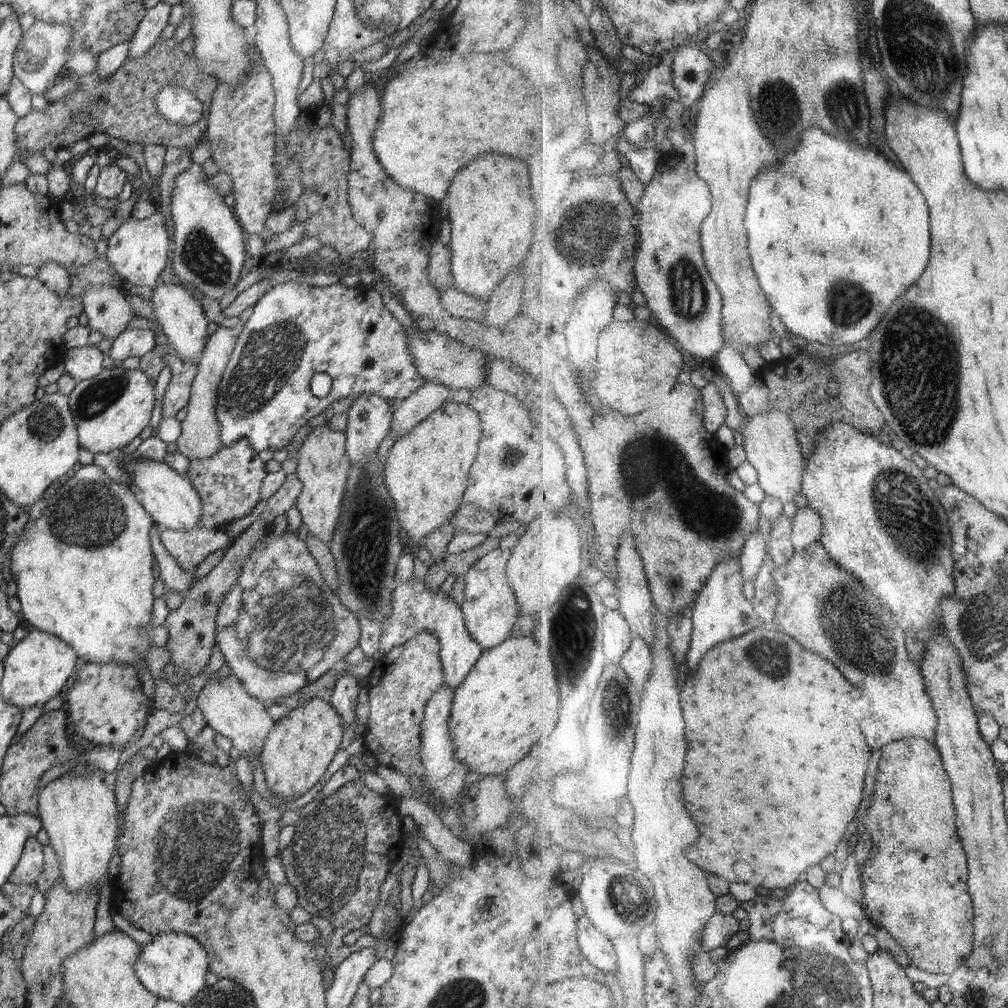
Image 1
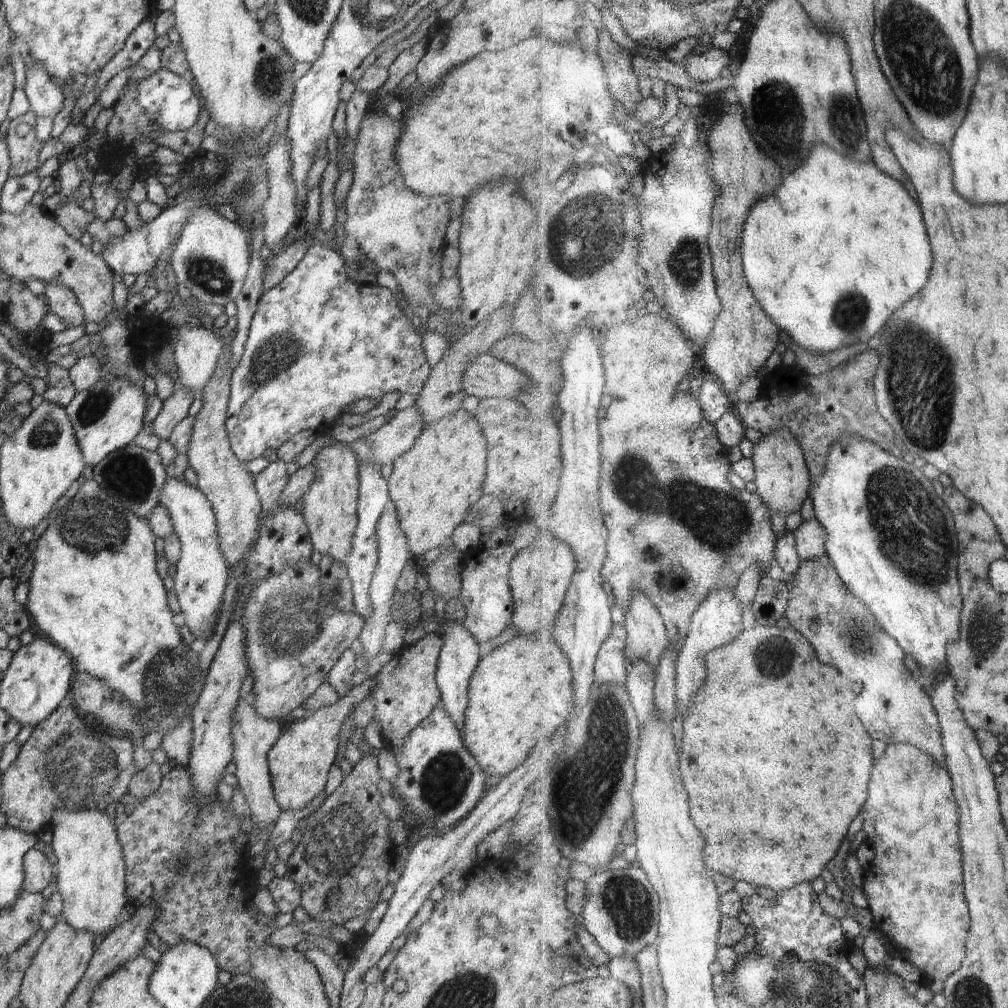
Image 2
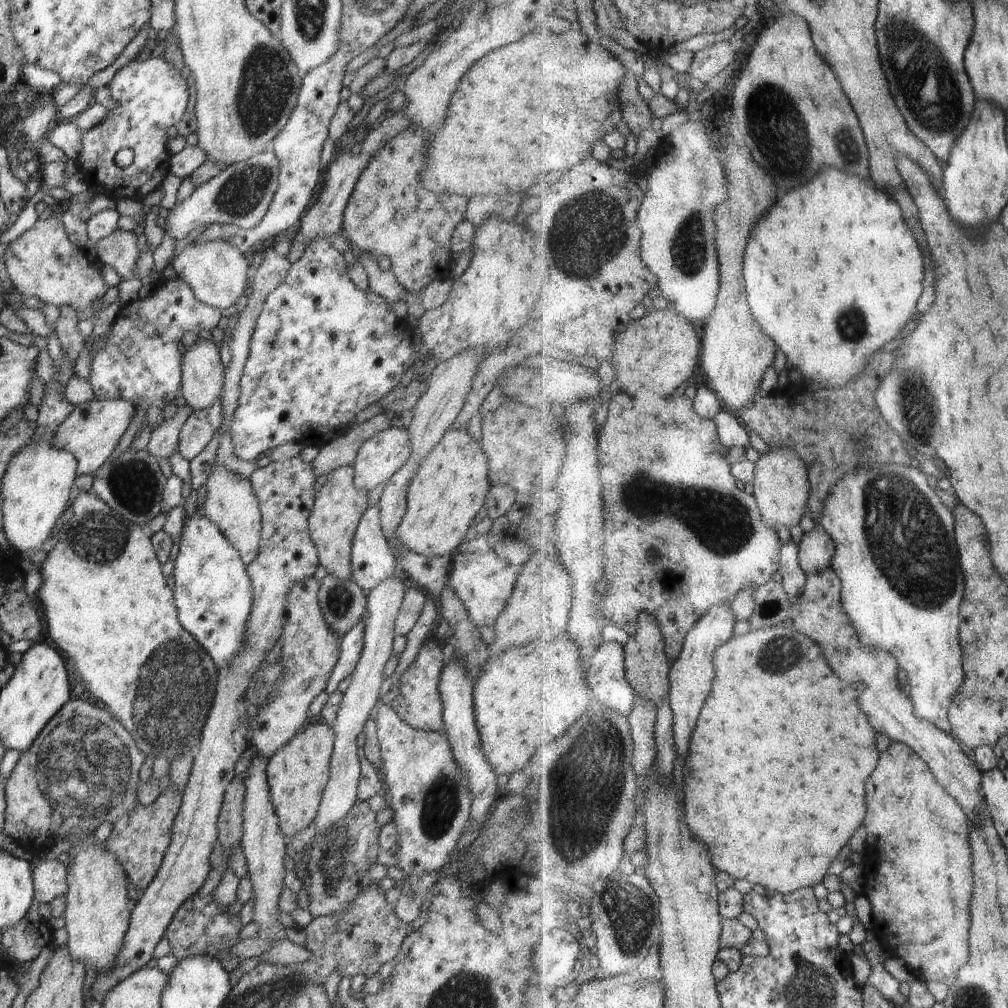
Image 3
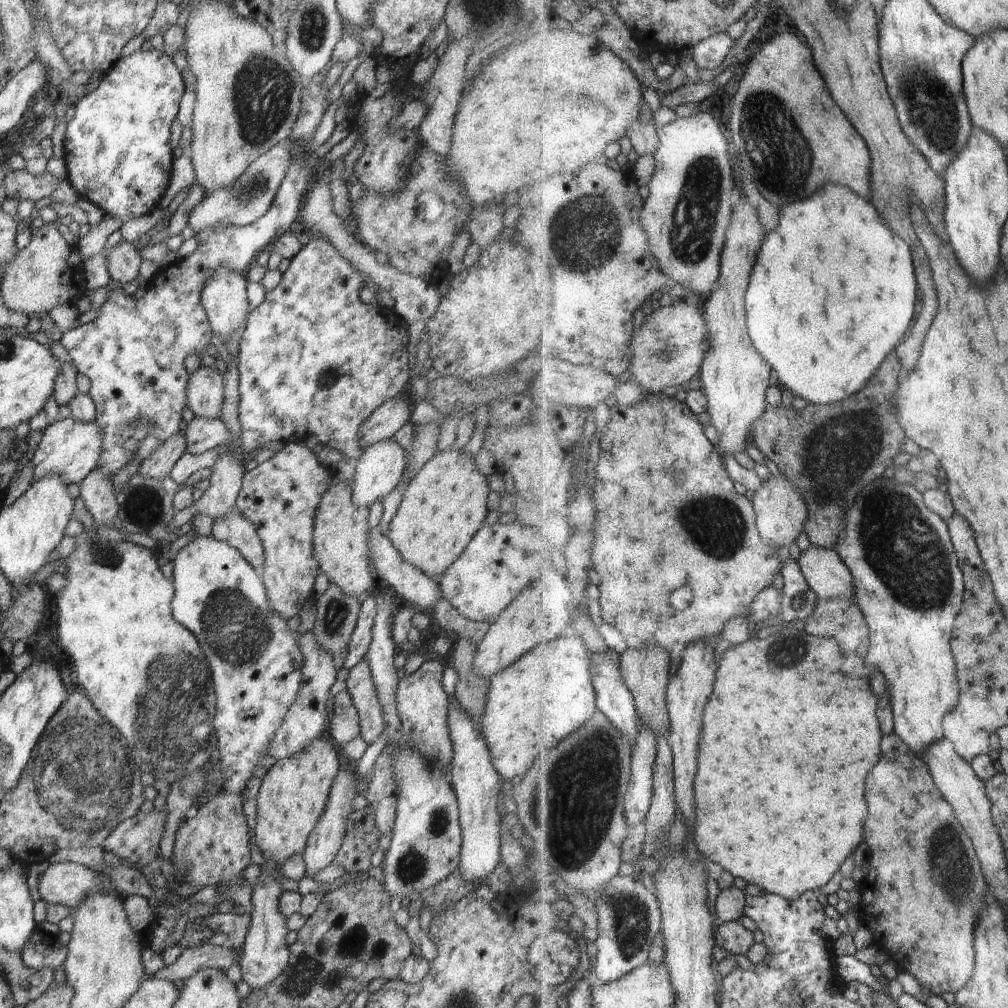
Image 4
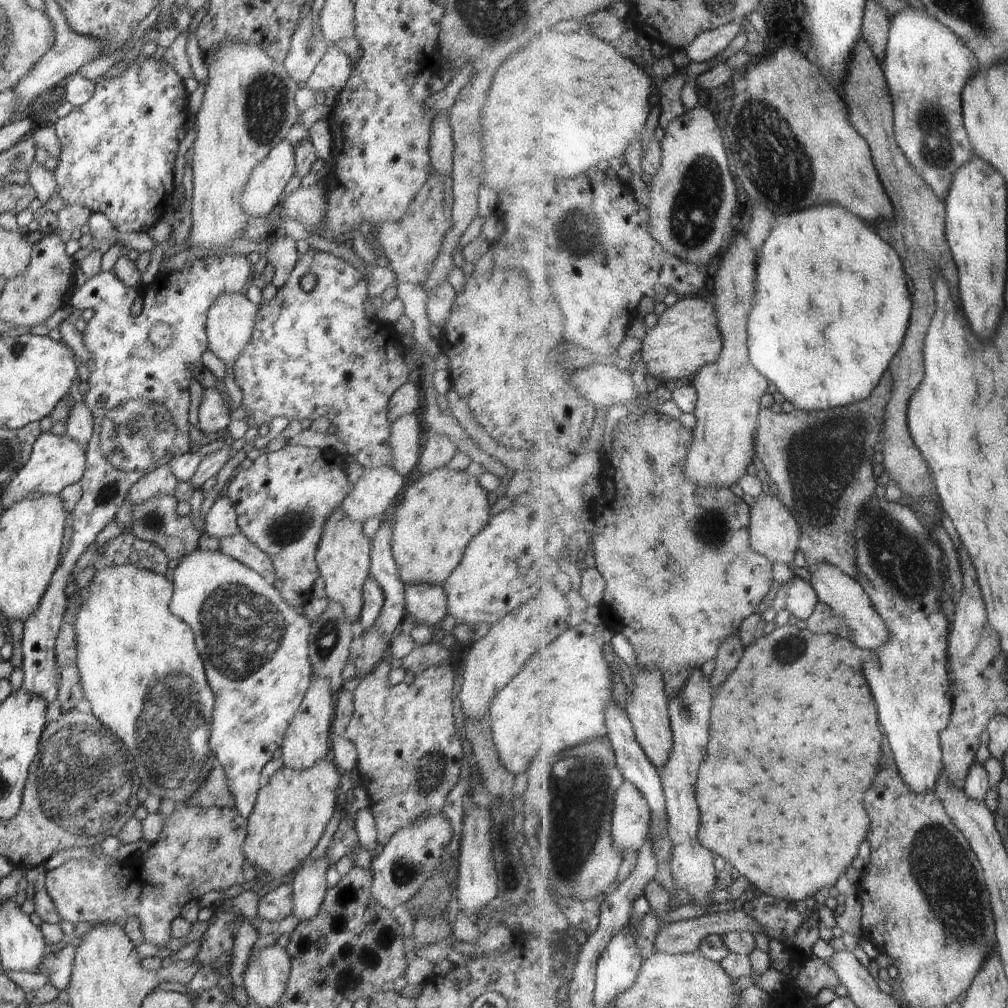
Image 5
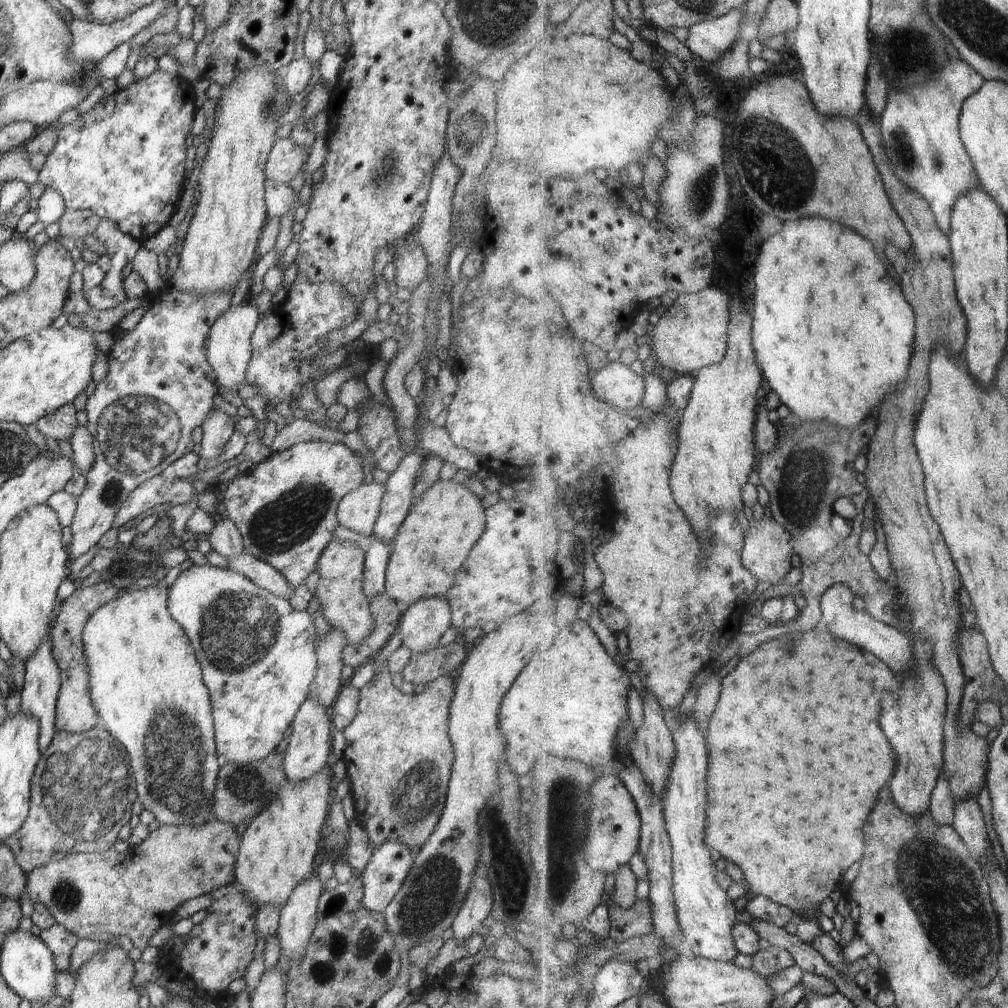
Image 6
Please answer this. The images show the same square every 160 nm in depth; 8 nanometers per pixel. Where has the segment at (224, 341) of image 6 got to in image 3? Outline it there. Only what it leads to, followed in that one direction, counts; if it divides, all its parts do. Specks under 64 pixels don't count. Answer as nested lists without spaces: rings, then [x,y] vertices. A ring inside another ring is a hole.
[[[222,239],[187,244],[184,250],[173,258],[172,266],[177,276],[190,286],[201,303],[218,307],[220,312],[236,304],[240,296],[245,294],[247,270],[251,268],[240,249],[230,241]]]

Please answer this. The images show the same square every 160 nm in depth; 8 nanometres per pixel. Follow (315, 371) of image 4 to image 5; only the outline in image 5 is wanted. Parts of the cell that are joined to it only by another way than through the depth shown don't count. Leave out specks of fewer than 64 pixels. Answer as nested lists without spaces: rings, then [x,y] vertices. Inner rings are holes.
[[[310,248],[304,254],[298,253],[298,260],[292,272],[290,272],[286,284],[277,290],[276,296],[273,296],[270,300],[259,305],[250,340],[245,344],[244,350],[240,353],[239,358],[235,360],[235,382],[242,391],[242,408],[244,408],[246,414],[248,414],[243,421],[249,428],[257,428],[264,432],[264,427],[269,425],[276,416],[287,416],[290,421],[311,420],[311,422],[314,422],[314,420],[320,418],[320,416],[326,416],[328,420],[330,420],[331,426],[336,428],[336,438],[346,445],[346,456],[348,458],[356,460],[356,462],[364,468],[379,467],[382,465],[391,466],[393,463],[393,454],[389,445],[389,436],[392,421],[387,417],[389,410],[388,401],[400,386],[410,380],[410,371],[414,368],[410,368],[403,359],[403,354],[405,353],[402,347],[403,338],[401,337],[401,332],[397,330],[396,324],[379,321],[376,317],[366,317],[364,301],[368,298],[366,276],[360,273],[353,265],[344,261],[344,259],[336,257],[332,253],[322,249]],[[310,274],[316,276],[316,286],[312,291],[305,292],[300,285],[300,280],[302,280],[304,276],[310,276]]]

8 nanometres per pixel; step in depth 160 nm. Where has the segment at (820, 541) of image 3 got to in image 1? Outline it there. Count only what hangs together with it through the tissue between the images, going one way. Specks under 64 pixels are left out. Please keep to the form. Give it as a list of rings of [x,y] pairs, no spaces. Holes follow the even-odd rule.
[[[812,507],[798,510],[793,520],[794,544],[798,552],[806,550],[808,546],[820,542],[823,538],[824,520]]]

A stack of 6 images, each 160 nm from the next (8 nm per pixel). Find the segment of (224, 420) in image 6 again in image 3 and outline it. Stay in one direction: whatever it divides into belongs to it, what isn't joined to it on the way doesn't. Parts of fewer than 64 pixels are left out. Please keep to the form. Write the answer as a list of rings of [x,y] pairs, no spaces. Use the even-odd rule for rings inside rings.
[[[199,337],[181,355],[181,394],[194,411],[215,405],[223,394],[224,366],[212,340]]]

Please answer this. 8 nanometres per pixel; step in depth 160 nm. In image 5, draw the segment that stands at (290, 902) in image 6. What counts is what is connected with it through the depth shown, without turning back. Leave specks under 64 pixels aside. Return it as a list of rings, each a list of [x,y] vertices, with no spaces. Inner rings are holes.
[[[324,855],[316,860],[306,859],[292,880],[293,914],[301,921],[311,919],[320,908],[327,891],[326,871],[329,858]]]

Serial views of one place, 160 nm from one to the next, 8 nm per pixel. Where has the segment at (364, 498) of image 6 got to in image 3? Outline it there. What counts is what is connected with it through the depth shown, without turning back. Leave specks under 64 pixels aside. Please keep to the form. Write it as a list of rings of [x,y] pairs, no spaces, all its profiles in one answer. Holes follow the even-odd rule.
[[[399,423],[376,433],[359,444],[353,462],[353,483],[360,490],[369,492],[378,484],[386,484],[393,474],[396,474],[406,464],[411,455],[411,440],[407,428]]]

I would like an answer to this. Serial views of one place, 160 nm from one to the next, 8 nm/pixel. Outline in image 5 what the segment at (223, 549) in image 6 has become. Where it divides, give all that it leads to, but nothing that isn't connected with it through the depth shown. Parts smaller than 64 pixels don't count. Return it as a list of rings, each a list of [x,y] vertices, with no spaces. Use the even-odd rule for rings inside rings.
[[[219,494],[219,498],[213,499],[205,515],[204,530],[219,540],[239,531],[236,511],[226,495]]]

